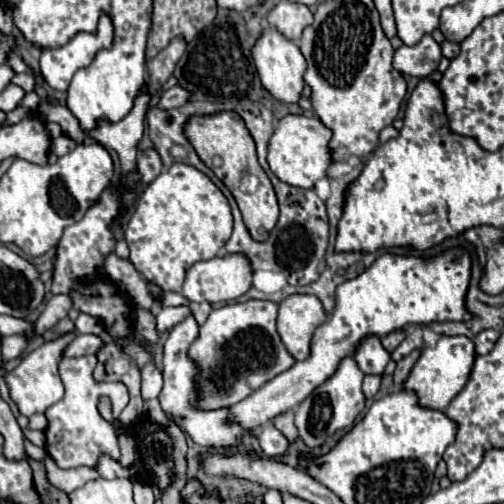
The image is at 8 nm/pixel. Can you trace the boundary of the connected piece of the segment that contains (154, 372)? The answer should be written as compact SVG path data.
M150 361L150 365L146 365L146 369L142 369L142 399L156 399L162 391L162 373L156 369L154 361Z

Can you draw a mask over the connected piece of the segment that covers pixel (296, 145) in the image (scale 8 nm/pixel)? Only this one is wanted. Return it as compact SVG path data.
M304 115L284 117L274 129L268 145L268 163L272 173L280 181L286 181L288 185L300 189L312 189L318 179L326 177L326 171L332 163L330 139L332 131L318 117L304 117Z

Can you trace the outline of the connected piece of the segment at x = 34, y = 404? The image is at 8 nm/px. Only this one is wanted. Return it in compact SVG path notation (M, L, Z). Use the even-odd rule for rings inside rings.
M70 331L70 333L64 333L64 335L56 337L54 341L42 343L34 351L26 353L22 357L20 365L6 375L6 381L8 381L8 387L10 387L10 395L16 401L16 405L18 405L22 415L30 417L30 415L36 415L36 413L44 413L50 405L54 405L56 401L62 399L64 385L62 385L60 375L58 375L58 363L62 359L62 353L64 353L66 345L70 345L70 341L76 335L78 335L76 331Z

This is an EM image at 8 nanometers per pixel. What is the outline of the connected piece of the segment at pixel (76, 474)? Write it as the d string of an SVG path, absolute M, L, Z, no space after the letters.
M46 459L46 471L48 479L52 485L58 489L64 489L64 492L70 494L72 491L80 488L90 479L98 479L98 471L92 467L76 467L76 469L60 469L52 459Z

